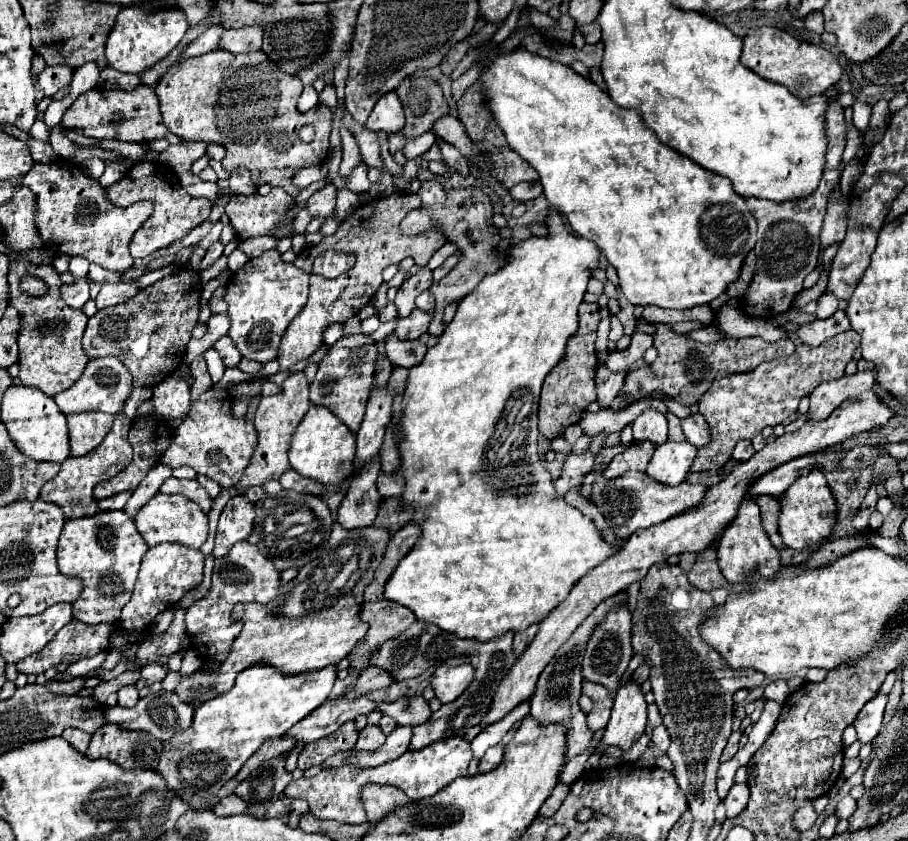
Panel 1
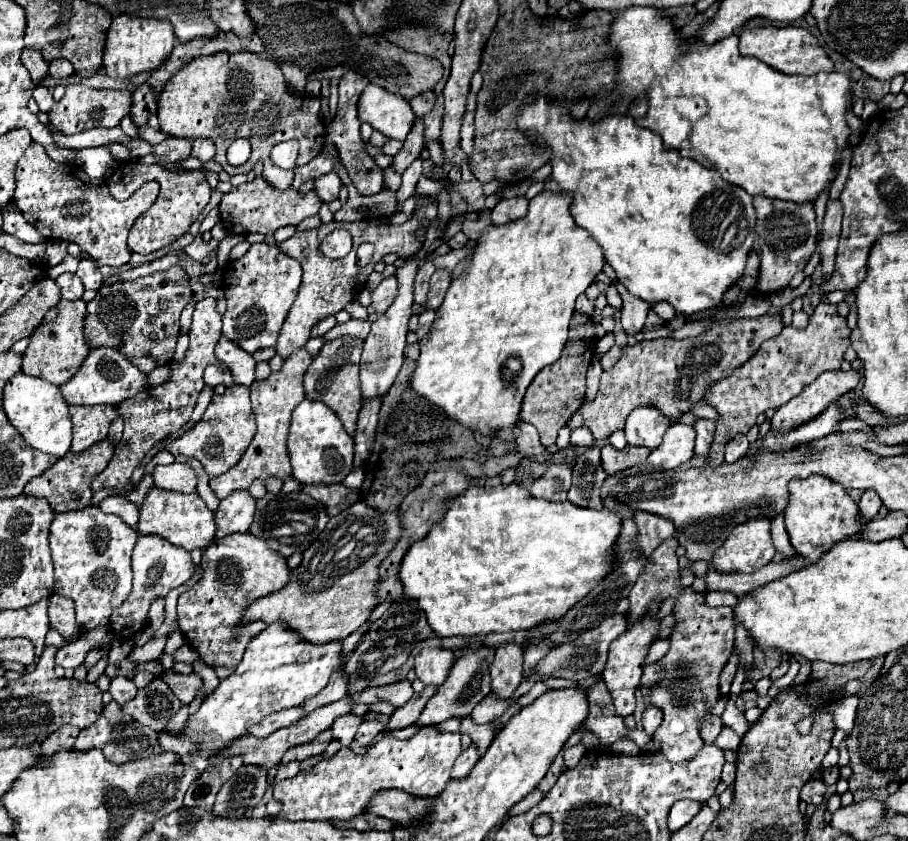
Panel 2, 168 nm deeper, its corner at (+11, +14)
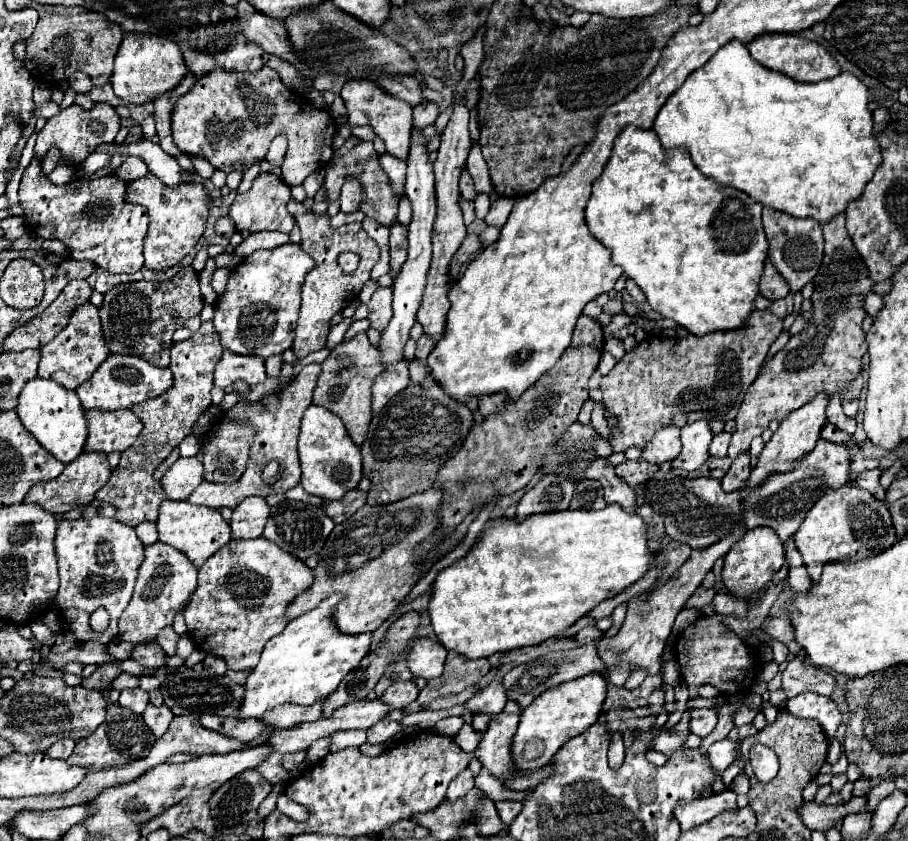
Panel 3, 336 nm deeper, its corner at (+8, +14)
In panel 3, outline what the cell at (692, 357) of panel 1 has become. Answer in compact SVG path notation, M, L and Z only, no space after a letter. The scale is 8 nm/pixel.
M753 311L743 329L729 329L727 333L707 333L703 337L687 335L683 339L649 337L641 341L633 351L625 353L621 361L601 379L605 411L615 417L615 425L609 425L609 445L613 451L625 451L627 447L643 447L655 429L663 425L683 427L699 419L729 421L737 415L747 387L757 377L761 363L765 361L771 343L783 331L783 319L771 311Z

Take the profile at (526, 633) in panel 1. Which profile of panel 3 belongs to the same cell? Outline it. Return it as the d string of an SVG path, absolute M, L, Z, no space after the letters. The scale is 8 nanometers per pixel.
M495 679L493 683L489 683L485 689L481 689L475 697L467 701L467 709L471 713L481 711L481 713L497 715L503 711L505 703L507 703L507 693L503 693L503 679Z

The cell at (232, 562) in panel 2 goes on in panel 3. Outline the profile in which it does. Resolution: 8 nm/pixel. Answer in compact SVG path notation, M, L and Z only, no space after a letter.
M263 537L231 539L227 545L223 545L223 549L219 549L219 553L211 555L199 567L199 587L195 589L183 613L187 633L199 651L225 659L227 667L233 671L249 671L251 667L257 665L265 643L277 633L281 633L289 623L289 619L285 619L287 603L295 595L303 593L311 583L313 571L297 557L291 557L289 553L279 549L275 543Z

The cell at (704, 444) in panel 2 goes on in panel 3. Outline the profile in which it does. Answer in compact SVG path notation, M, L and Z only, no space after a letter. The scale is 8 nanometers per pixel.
M727 431L715 433L715 435L713 435L713 439L711 439L711 445L709 445L709 455L725 457L725 455L727 455L729 441L731 441L731 433L727 433Z

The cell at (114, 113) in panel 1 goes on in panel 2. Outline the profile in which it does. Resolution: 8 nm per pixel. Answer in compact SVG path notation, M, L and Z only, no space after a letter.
M74 83L66 87L66 95L48 111L48 125L64 135L74 135L94 127L116 127L120 125L122 117L130 113L130 107L132 95L128 91L102 91Z

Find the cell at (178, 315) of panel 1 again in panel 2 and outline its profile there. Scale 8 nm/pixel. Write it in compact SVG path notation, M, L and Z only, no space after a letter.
M182 267L158 271L136 281L120 281L102 287L88 303L86 341L90 347L118 349L146 375L156 367L166 365L174 357L176 339L180 333L180 313L190 303L192 287Z

